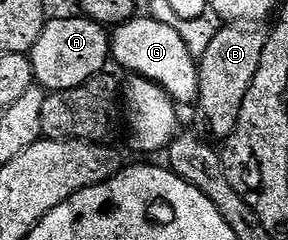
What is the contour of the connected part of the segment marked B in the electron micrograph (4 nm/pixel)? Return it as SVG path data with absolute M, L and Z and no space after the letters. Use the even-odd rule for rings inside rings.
M228 24L223 28L225 30L217 29L213 33L210 48L206 48L197 63L199 86L194 101L195 129L210 140L225 140L234 133L246 90L258 71L265 39L256 28L245 28L240 24Z

